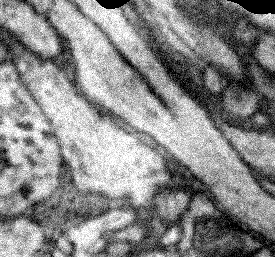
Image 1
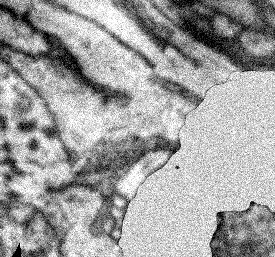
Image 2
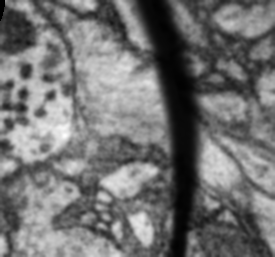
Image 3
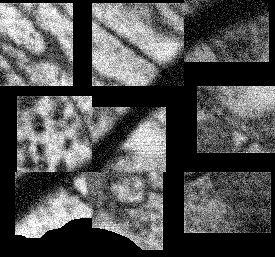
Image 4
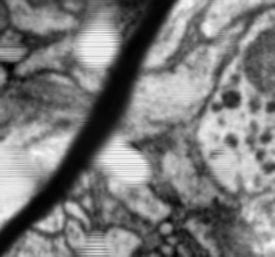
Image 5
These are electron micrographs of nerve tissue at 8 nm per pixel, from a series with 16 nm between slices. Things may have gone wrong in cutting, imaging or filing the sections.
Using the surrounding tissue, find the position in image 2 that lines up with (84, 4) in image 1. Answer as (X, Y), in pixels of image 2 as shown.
(69, 1)

